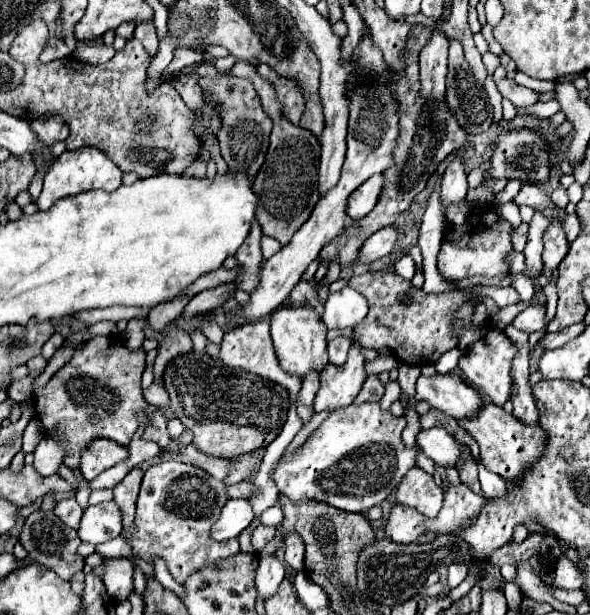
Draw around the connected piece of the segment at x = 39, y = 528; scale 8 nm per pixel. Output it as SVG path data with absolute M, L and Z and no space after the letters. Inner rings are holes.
M42 510L32 512L24 522L24 528L20 532L20 542L28 550L28 558L32 562L38 562L38 564L50 568L62 580L70 580L76 572L82 572L86 566L84 558L76 552L80 546L80 542L78 542L80 538L78 538L76 530L64 526L62 522L58 524L56 520L58 520L58 516L54 512L42 512Z

